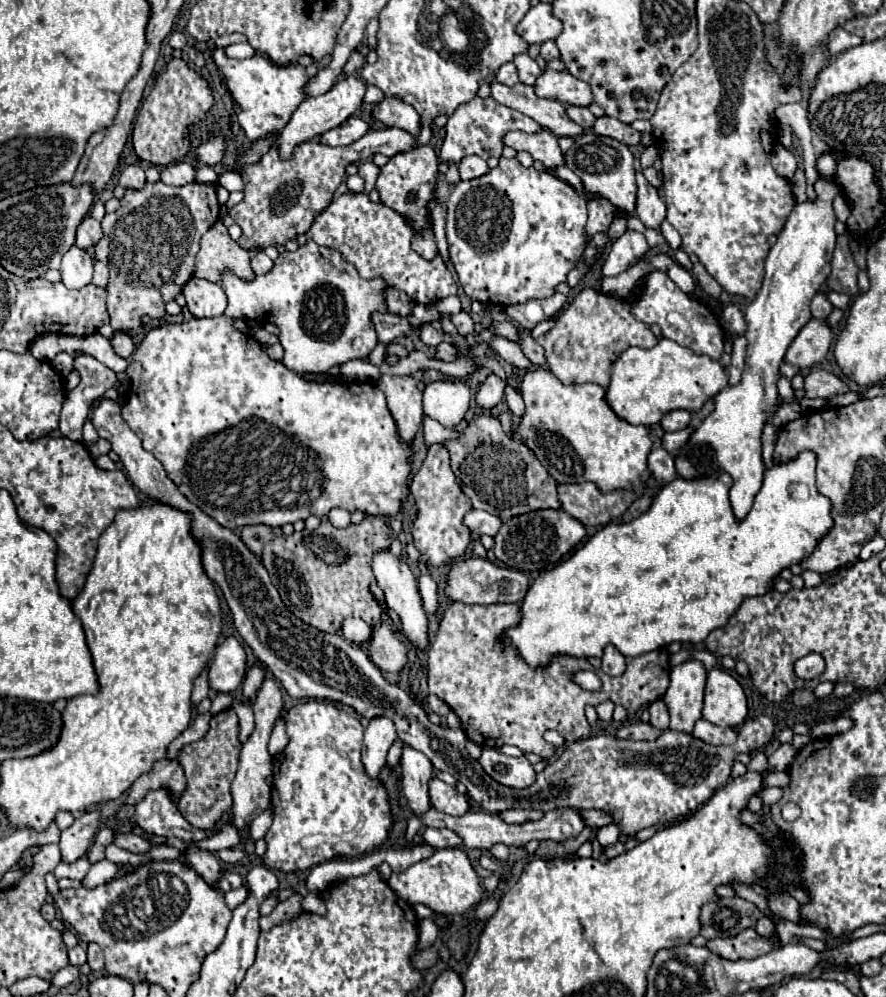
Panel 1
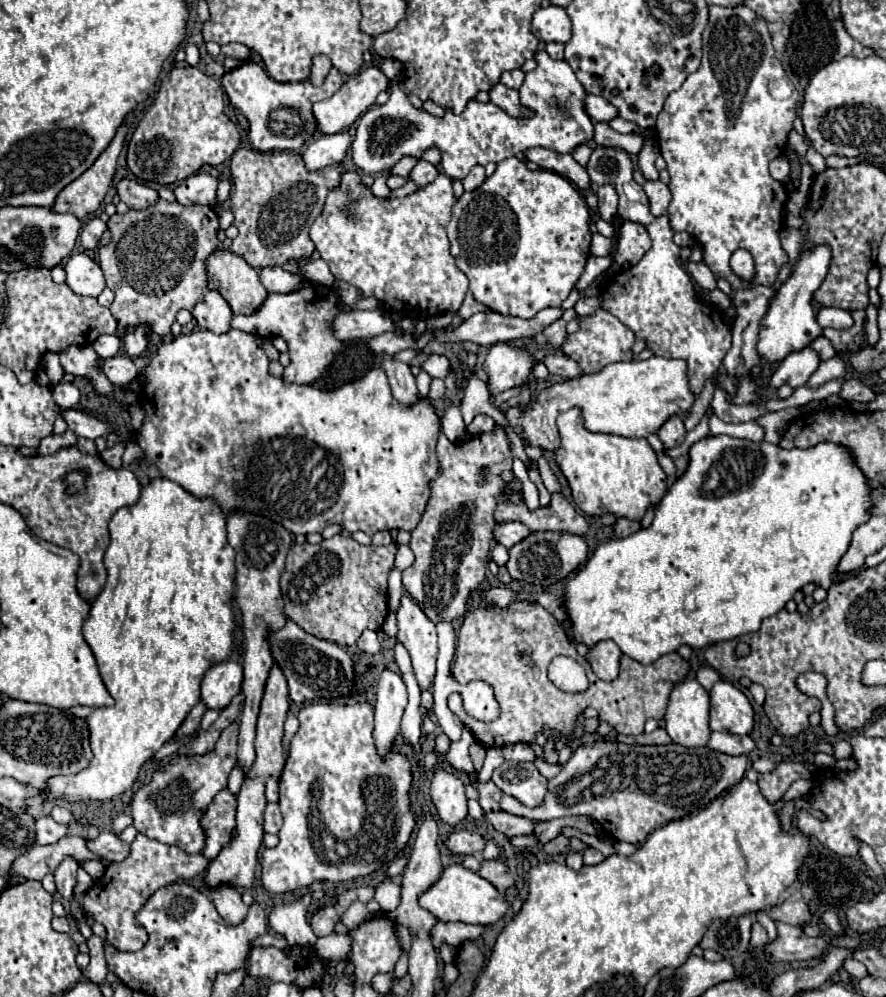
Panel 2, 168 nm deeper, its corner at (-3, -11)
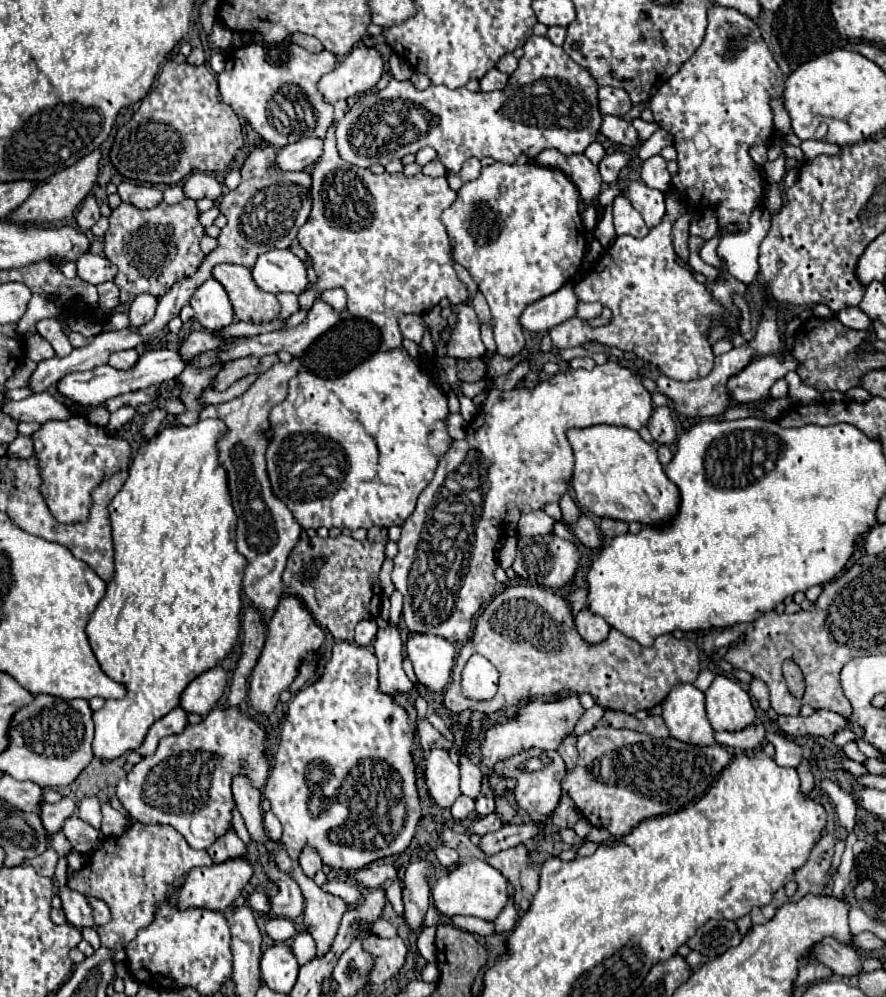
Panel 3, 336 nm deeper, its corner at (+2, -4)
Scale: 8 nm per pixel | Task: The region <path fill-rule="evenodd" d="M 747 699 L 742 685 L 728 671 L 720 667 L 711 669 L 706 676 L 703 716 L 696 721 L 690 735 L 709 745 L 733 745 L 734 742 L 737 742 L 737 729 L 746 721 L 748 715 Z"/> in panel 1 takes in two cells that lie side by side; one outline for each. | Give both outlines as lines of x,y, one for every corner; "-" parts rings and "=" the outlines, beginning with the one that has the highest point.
725,669
707,672
702,719
738,729
748,715
746,692
739,681
=
701,718
696,721
690,735
709,745
727,746
737,742
738,732
736,728
720,727

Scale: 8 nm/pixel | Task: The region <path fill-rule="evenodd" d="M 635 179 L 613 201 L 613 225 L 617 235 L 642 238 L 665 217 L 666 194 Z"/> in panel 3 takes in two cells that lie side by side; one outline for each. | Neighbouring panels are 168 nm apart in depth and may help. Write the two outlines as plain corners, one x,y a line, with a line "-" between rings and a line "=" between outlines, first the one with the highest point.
637,178
635,179
636,181
633,181
633,183
630,180
627,181
626,196
631,201
634,209
645,220
645,225
649,229
653,229
665,217
666,194
663,194
659,189
647,186
647,184
644,184
=
626,190
615,197
612,205
613,225
617,235
642,238
649,233
650,229
645,225
645,220
627,198

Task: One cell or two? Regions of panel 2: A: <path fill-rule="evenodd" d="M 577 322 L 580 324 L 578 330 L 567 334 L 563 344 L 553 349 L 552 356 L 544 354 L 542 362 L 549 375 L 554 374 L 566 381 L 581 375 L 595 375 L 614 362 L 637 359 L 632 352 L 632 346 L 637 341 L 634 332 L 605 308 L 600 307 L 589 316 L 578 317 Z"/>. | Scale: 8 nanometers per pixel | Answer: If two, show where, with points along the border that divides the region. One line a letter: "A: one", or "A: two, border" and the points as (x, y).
A: two, border (553, 351), (570, 358), (577, 365), (581, 374)

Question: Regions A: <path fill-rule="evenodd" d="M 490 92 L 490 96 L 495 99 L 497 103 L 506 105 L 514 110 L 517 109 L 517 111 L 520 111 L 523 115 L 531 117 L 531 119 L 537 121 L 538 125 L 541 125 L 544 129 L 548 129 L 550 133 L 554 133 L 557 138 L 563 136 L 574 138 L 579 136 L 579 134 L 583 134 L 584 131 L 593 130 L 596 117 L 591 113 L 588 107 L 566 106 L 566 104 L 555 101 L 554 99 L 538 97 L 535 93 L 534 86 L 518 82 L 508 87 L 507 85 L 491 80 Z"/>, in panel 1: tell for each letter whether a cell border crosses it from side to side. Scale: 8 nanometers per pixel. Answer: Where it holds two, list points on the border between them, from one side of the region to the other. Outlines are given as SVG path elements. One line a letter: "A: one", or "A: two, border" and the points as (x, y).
A: two, border (566, 106), (566, 114), (584, 130)

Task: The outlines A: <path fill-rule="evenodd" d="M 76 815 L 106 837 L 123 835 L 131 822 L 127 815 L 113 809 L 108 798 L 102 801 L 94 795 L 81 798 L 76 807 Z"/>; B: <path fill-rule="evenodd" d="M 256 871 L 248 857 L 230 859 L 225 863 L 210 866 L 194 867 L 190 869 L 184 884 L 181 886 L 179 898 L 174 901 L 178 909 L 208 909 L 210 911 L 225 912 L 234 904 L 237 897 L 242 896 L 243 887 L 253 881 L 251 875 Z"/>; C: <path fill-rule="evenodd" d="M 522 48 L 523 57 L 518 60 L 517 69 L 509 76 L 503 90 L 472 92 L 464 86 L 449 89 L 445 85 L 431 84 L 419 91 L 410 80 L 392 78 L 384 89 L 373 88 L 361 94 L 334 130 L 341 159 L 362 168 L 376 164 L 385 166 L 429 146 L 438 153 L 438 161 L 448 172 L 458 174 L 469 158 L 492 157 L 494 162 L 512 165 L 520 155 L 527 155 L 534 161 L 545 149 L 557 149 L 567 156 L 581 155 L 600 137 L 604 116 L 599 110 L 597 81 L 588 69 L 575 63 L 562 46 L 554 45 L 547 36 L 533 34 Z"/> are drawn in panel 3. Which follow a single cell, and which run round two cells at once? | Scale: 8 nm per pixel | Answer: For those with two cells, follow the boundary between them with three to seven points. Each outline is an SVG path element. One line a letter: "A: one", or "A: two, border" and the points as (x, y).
A: two, border (102, 801), (101, 815), (100, 829)
B: one
C: one

